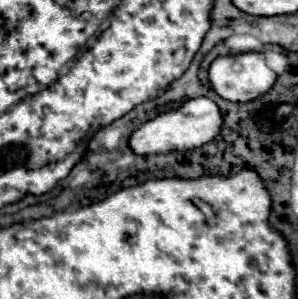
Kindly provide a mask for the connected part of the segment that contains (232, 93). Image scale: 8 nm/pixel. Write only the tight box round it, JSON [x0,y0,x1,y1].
[208,52,276,102]

